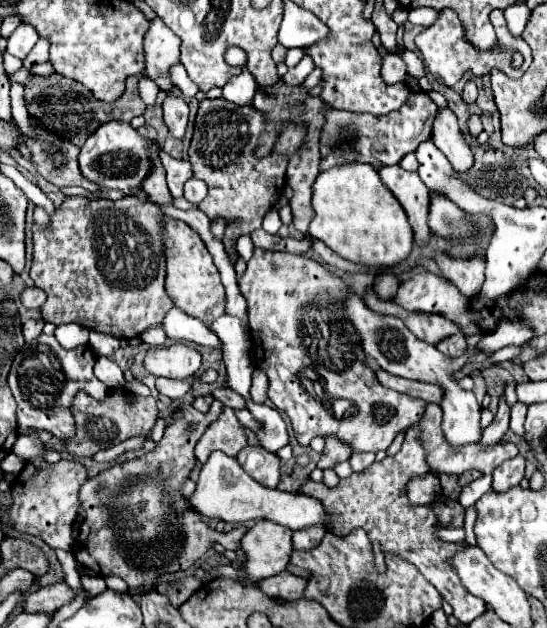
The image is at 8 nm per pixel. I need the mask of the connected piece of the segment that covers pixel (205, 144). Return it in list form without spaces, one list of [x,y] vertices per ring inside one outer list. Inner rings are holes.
[[[204,99],[196,115],[196,129],[188,149],[190,163],[194,167],[194,177],[202,179],[208,185],[208,197],[198,205],[210,221],[224,219],[226,233],[222,243],[232,263],[236,263],[236,239],[240,235],[252,233],[262,227],[264,215],[276,205],[284,191],[286,183],[286,163],[288,153],[294,153],[304,139],[306,131],[300,131],[300,125],[286,127],[276,143],[272,155],[256,159],[252,149],[258,143],[260,131],[264,129],[264,117],[252,105],[234,105],[226,99]]]

